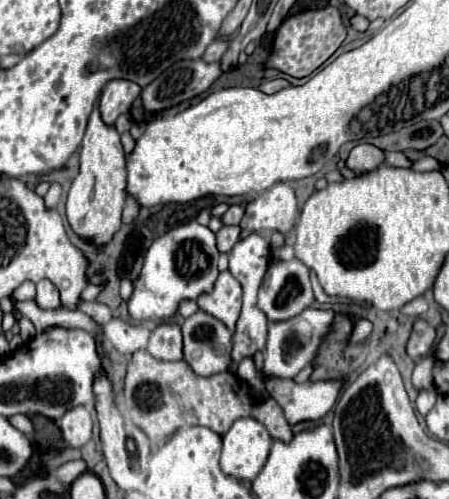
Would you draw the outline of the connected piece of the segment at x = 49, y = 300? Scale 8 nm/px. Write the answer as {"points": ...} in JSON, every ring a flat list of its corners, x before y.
{"points":[[41,279,37,283,37,297,35,297,35,303,41,307,41,309,57,309,61,303,59,303,59,293,55,289,55,285,49,281,49,279]]}

